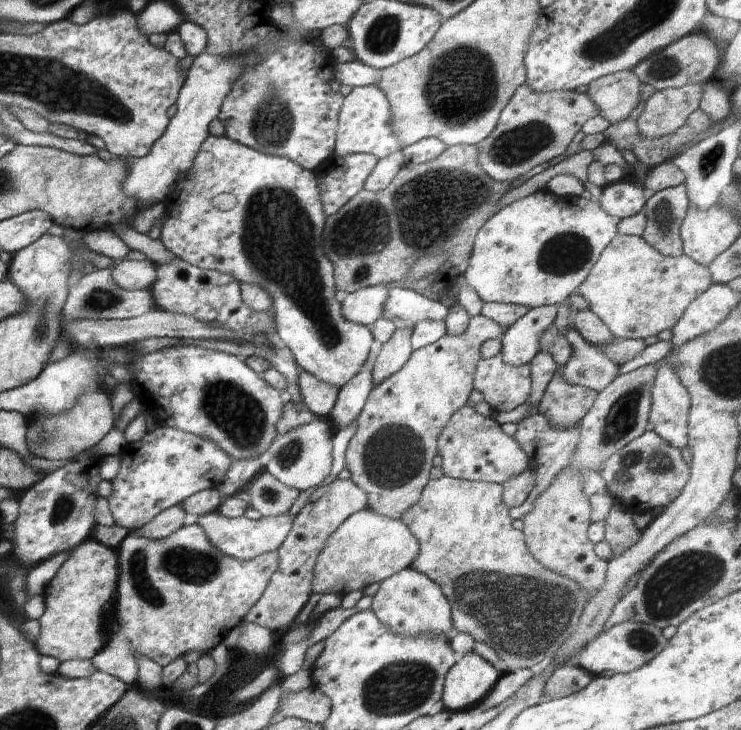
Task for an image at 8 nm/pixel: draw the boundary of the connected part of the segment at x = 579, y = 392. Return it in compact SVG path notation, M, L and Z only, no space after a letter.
M562 368L556 369L539 404L539 412L555 427L576 424L590 410L598 394L595 390L570 384L564 380Z

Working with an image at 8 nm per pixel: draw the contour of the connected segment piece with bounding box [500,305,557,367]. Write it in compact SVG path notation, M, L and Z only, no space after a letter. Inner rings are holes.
M544 305L529 309L513 322L500 337L503 361L515 367L529 363L540 352L541 336L554 324L556 315L556 305Z

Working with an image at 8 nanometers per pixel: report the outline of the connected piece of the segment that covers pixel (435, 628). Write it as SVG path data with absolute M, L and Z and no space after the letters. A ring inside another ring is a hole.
M411 566L389 576L380 583L378 592L373 596L370 609L380 622L390 627L400 637L415 637L416 635L441 637L453 631L449 600L444 596L438 583Z

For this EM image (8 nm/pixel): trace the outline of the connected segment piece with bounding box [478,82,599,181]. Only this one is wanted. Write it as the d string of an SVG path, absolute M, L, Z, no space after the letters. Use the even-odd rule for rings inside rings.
M526 82L520 85L513 97L500 113L494 130L478 144L478 162L484 172L497 181L512 181L526 174L534 166L544 162L561 159L572 138L581 130L582 125L599 114L599 108L586 93L576 91L555 90L552 93L536 92Z

